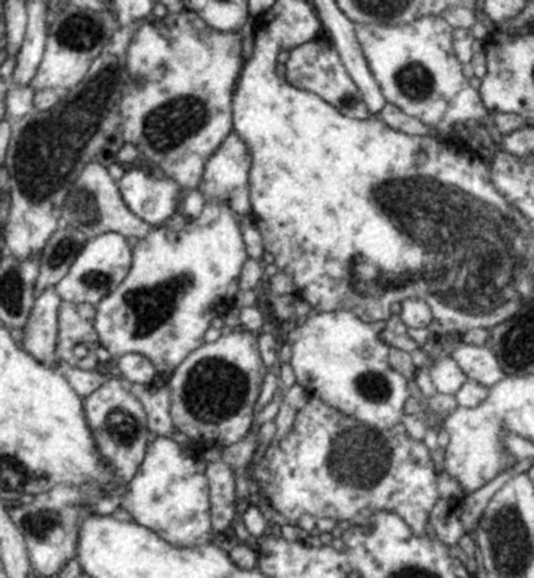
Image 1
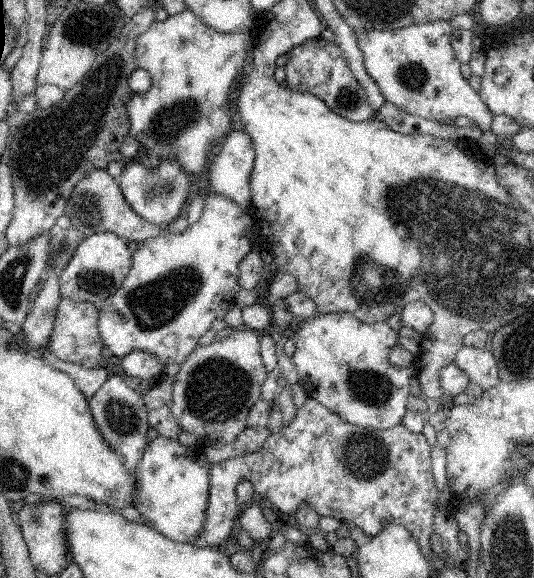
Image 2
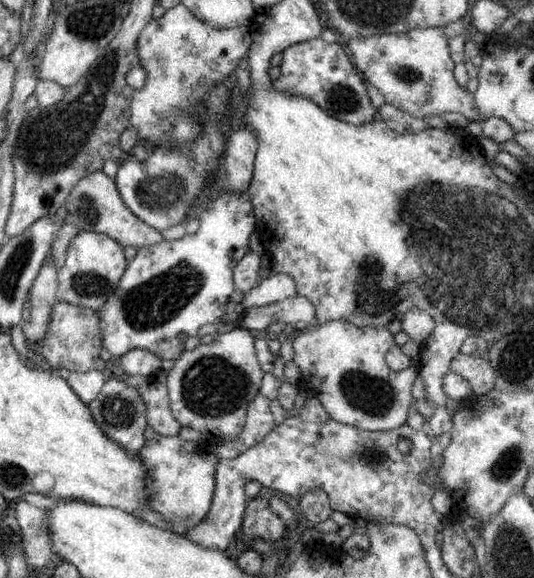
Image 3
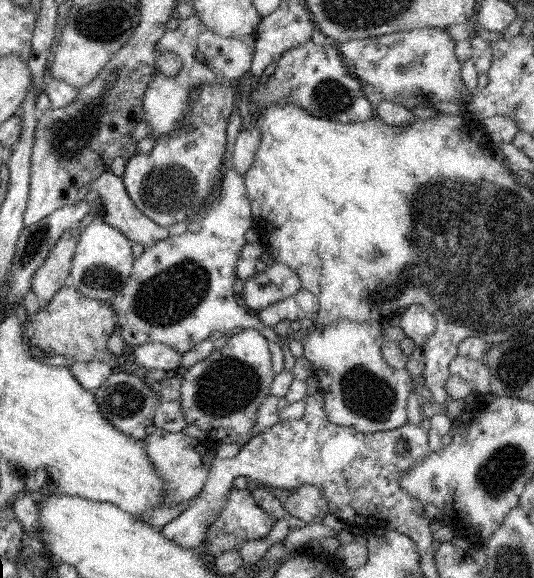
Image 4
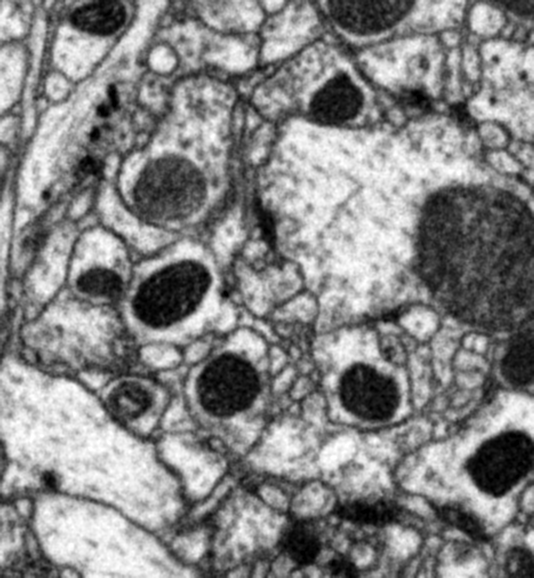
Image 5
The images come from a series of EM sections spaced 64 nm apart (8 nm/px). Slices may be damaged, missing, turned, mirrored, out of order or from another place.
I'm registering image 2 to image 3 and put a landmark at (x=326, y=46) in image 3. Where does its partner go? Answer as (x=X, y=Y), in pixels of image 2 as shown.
(x=328, y=46)

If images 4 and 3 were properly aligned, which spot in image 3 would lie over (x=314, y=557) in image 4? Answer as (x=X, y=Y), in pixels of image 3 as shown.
(x=325, y=552)

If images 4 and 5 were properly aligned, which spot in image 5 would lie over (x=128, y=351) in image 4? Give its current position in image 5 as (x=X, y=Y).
(x=127, y=354)

